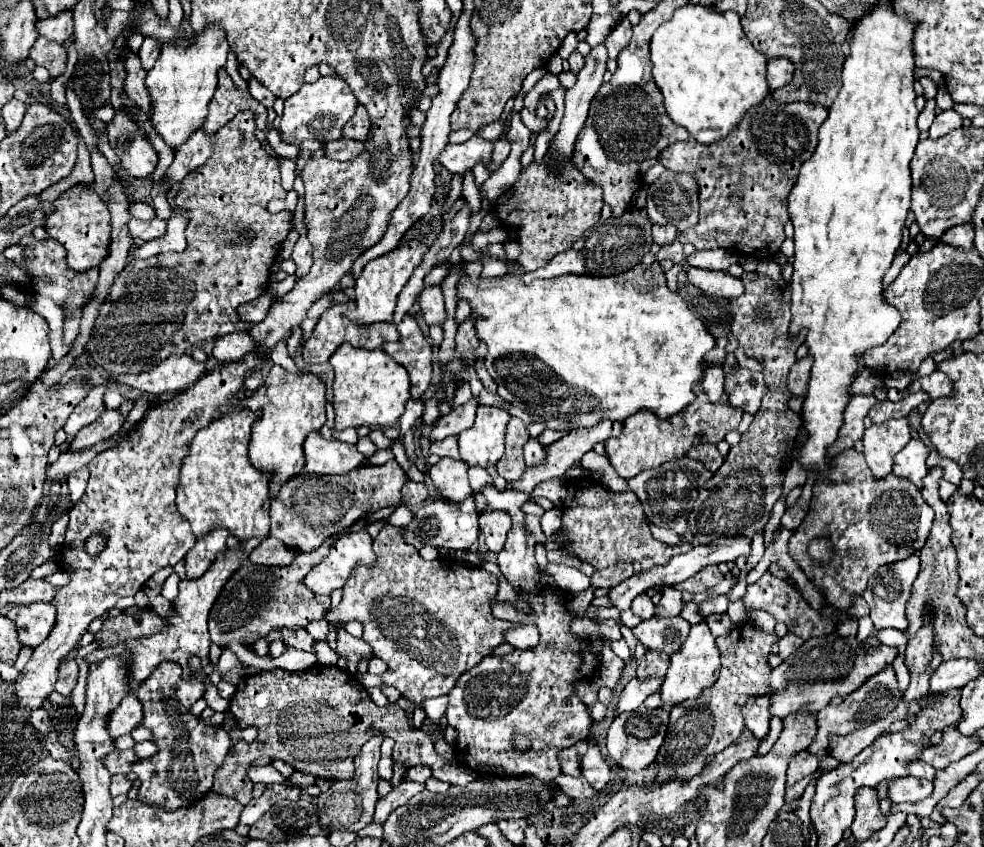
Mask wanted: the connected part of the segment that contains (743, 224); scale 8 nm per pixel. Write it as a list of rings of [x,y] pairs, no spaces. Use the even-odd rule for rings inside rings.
[[[767,95],[761,105],[755,105],[755,109],[749,109],[743,115],[743,121],[739,121],[735,133],[723,137],[723,141],[715,141],[715,145],[699,145],[699,141],[689,137],[683,143],[675,143],[663,149],[663,153],[657,157],[657,161],[663,167],[671,171],[691,173],[699,181],[701,219],[695,227],[681,231],[677,241],[683,245],[693,243],[697,249],[723,247],[755,259],[775,257],[781,249],[781,243],[785,241],[783,225],[785,221],[789,221],[787,197],[791,185],[795,185],[803,161],[807,161],[807,157],[811,157],[811,153],[815,151],[817,131],[825,119],[827,119],[827,109],[823,105],[813,105],[813,103],[781,105],[771,95]]]

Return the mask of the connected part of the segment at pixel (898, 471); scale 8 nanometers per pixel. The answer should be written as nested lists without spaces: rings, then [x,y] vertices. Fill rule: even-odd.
[[[911,439],[903,451],[893,459],[893,475],[907,477],[919,489],[923,487],[923,477],[927,475],[925,459],[929,457],[929,447],[921,439]]]

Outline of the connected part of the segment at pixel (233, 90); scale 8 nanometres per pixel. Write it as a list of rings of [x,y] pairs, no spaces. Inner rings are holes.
[[[219,69],[219,83],[217,91],[209,103],[209,115],[207,121],[203,121],[201,129],[205,133],[215,133],[219,131],[227,121],[231,121],[239,111],[251,111],[255,115],[257,129],[265,131],[267,129],[267,109],[255,101],[249,93],[239,91],[231,77],[225,73],[225,69]]]

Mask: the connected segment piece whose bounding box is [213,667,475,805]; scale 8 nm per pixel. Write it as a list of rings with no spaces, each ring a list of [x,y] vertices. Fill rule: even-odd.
[[[313,667],[313,669],[307,669],[303,673],[289,673],[289,671],[263,671],[259,675],[253,675],[253,677],[243,677],[237,685],[237,691],[233,695],[233,699],[229,701],[229,711],[235,715],[237,723],[241,729],[247,729],[247,727],[255,727],[257,729],[257,737],[255,741],[247,743],[247,741],[239,741],[235,745],[235,753],[233,755],[227,755],[225,763],[217,769],[215,773],[215,781],[213,781],[213,791],[219,793],[219,795],[227,795],[227,797],[233,797],[237,799],[239,803],[247,805],[253,795],[253,783],[251,779],[247,777],[247,769],[249,769],[249,761],[261,757],[261,755],[267,755],[267,757],[277,757],[277,759],[283,759],[285,763],[289,763],[295,771],[301,771],[301,773],[311,773],[315,777],[325,777],[325,779],[331,779],[331,777],[341,777],[341,771],[345,769],[345,761],[351,757],[351,777],[353,775],[353,759],[357,757],[359,749],[375,735],[383,735],[383,737],[393,737],[395,741],[395,749],[393,749],[393,765],[403,765],[405,769],[411,769],[415,765],[429,765],[433,769],[433,777],[439,779],[439,781],[447,781],[447,783],[453,783],[453,785],[469,785],[473,779],[475,779],[475,773],[471,773],[465,765],[457,765],[457,763],[451,763],[449,767],[449,761],[443,761],[443,757],[439,757],[435,751],[429,749],[429,739],[425,737],[425,733],[421,731],[415,731],[409,727],[409,721],[407,721],[407,715],[405,711],[397,705],[397,703],[391,703],[391,705],[385,705],[385,707],[377,707],[371,699],[369,699],[369,693],[367,689],[349,673],[345,671],[339,671],[339,667]]]

